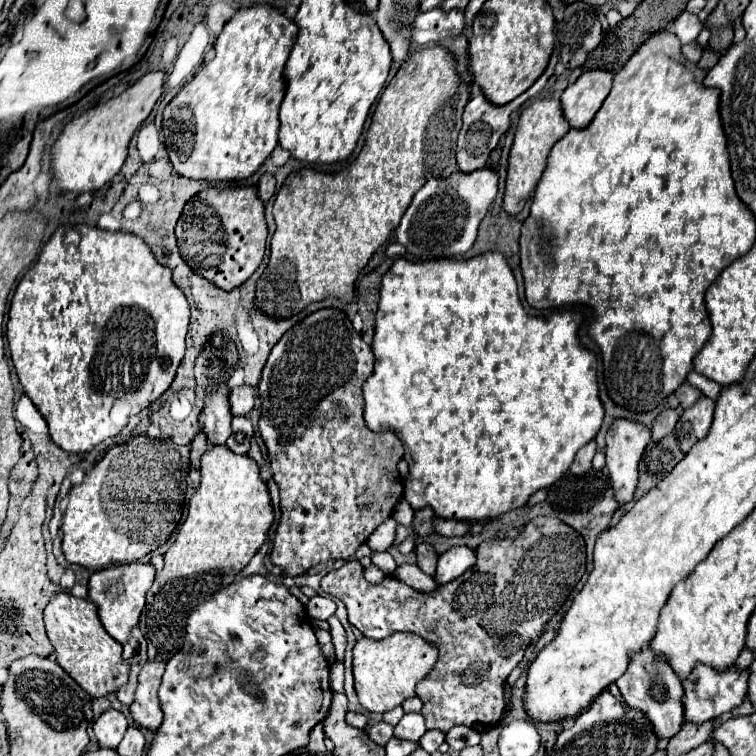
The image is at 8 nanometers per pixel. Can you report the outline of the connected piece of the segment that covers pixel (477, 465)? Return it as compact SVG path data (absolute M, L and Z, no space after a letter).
M487 252L487 254L481 254L481 256L475 256L471 260L449 260L449 258L443 258L443 260L431 260L431 262L407 262L405 258L399 258L395 260L395 264L389 268L389 272L383 274L383 280L381 280L381 288L379 288L379 310L377 310L377 318L375 318L375 332L373 332L373 344L371 344L371 350L375 354L375 370L373 374L365 380L363 384L363 398L365 398L365 422L367 426L373 430L373 432L385 432L385 430L391 430L397 434L397 438L403 442L403 448L405 448L405 462L409 464L409 474L405 478L405 500L411 504L413 510L421 510L425 506L431 506L435 516L439 518L455 518L455 520L487 520L487 518L497 518L509 510L515 510L515 508L521 508L527 504L527 500L541 488L547 488L551 486L553 482L557 482L567 470L569 466L573 464L573 458L575 458L575 452L587 444L589 440L593 440L601 428L601 422L603 422L603 404L599 400L599 386L597 386L597 358L585 350L581 344L579 344L579 338L577 338L577 330L579 330L579 324L581 324L581 314L577 312L557 312L553 314L549 320L543 320L543 318L535 318L535 316L529 316L521 302L519 302L519 296L517 296L517 284L513 284L513 272L505 260L503 254L499 252Z

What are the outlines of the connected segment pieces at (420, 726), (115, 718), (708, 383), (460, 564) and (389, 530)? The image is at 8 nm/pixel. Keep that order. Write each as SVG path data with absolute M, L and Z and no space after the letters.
M405 714L401 722L395 726L395 738L417 742L425 734L425 720L421 714Z
M105 710L93 724L93 732L103 748L117 748L127 730L127 718L119 710Z
M695 371L689 373L686 382L698 388L704 396L716 400L720 394L722 387L715 381L699 374Z
M455 546L455 548L451 548L439 556L437 570L435 570L433 578L439 586L449 584L455 578L459 578L473 564L475 564L475 552L467 546Z
M387 518L369 538L367 538L367 546L369 546L369 550L373 550L373 552L383 552L383 550L387 550L391 544L393 544L393 538L395 538L395 526L397 526L397 522L395 522L395 518Z

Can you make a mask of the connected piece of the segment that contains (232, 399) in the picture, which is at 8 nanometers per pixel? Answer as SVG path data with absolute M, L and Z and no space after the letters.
M237 386L229 392L229 408L233 416L249 416L255 404L255 390L251 386Z

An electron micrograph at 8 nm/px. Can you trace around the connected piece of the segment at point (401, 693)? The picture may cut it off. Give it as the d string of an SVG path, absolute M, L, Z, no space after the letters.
M397 632L383 640L359 638L353 646L353 678L355 692L363 708L369 712L389 712L415 696L415 686L423 680L437 662L437 648L425 644L421 636Z

